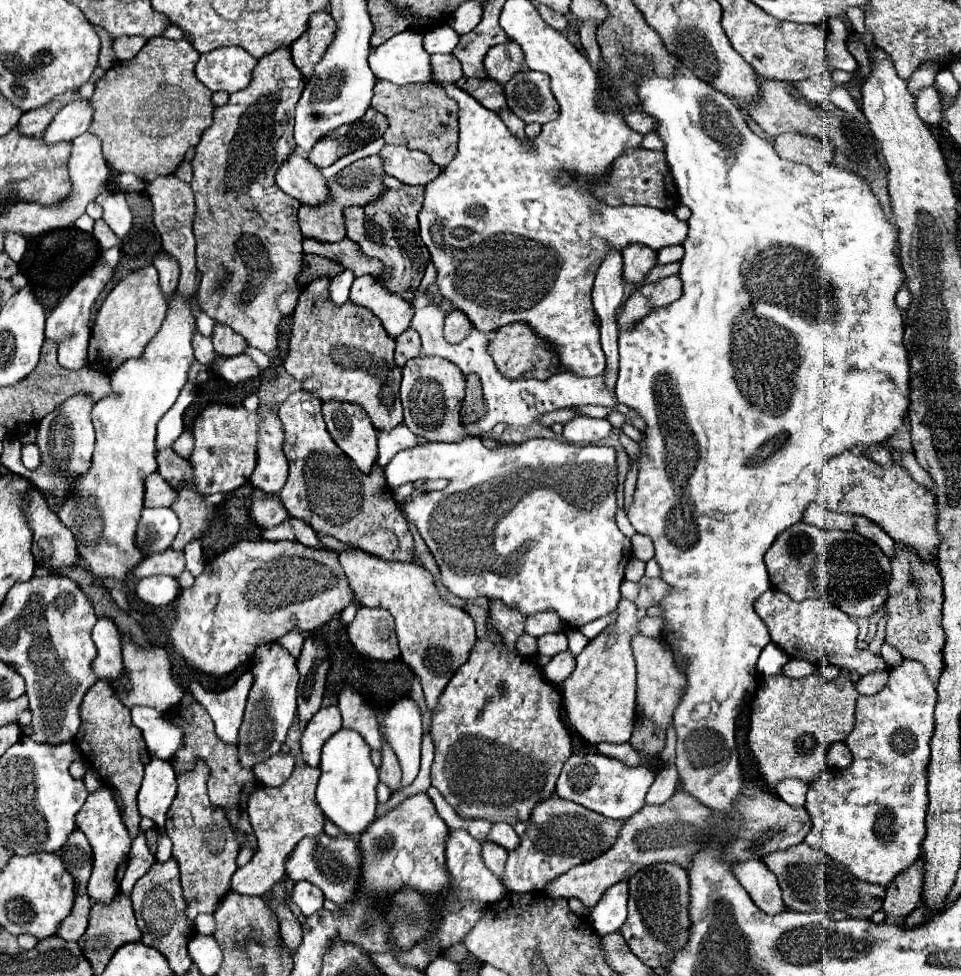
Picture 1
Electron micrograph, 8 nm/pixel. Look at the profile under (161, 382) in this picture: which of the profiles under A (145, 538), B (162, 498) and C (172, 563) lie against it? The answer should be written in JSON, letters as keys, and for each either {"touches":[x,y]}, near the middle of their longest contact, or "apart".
{"A":{"touches":[136,534]},"B":{"touches":[144,488]},"C":{"touches":[137,565]}}

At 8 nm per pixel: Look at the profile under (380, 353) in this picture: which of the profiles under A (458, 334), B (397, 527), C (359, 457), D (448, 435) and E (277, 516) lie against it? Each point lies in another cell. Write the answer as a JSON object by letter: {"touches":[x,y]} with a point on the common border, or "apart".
{"A":"apart","B":{"touches":[313,394]},"C":{"touches":[357,405]},"D":{"touches":[399,396]},"E":"apart"}

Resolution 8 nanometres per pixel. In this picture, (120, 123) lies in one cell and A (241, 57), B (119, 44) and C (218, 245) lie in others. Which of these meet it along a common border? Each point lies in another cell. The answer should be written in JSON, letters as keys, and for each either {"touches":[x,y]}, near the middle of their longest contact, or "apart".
{"A":{"touches":[199,79]},"B":{"touches":[134,55]},"C":{"touches":[206,127]}}

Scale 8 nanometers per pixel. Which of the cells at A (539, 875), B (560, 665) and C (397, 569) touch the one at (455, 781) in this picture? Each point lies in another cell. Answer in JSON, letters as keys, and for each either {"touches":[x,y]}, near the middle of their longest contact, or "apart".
{"A":{"touches":[536,805]},"B":{"touches":[546,679]},"C":{"touches":[452,677]}}

